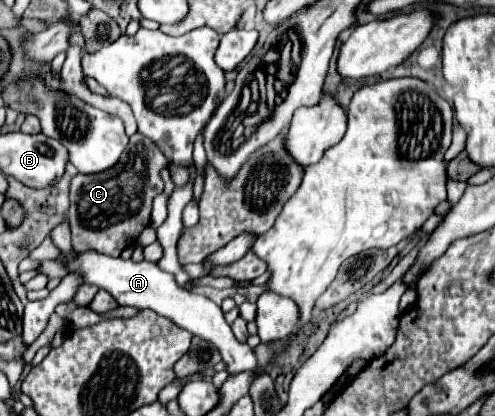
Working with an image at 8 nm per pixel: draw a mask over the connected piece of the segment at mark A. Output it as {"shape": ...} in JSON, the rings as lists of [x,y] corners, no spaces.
{"shape":[[[95,250],[77,252],[73,258],[59,252],[57,262],[69,270],[69,274],[81,276],[85,284],[93,284],[97,288],[107,290],[121,306],[133,306],[133,308],[151,308],[159,312],[161,316],[171,318],[181,328],[189,330],[191,334],[215,344],[223,356],[223,362],[227,364],[227,372],[241,372],[241,370],[255,370],[255,356],[247,344],[241,344],[235,340],[231,326],[225,322],[223,310],[211,302],[205,296],[197,296],[189,290],[183,290],[177,286],[175,276],[161,272],[157,264],[153,262],[133,262],[123,258],[113,258],[99,254]]]}

